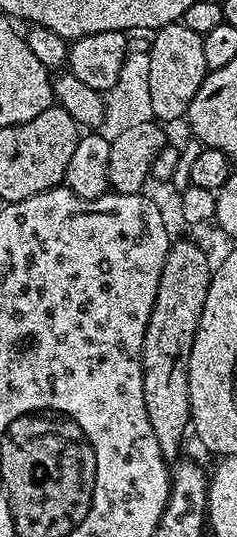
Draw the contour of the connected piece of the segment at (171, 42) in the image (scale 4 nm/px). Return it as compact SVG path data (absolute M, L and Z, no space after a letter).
M180 21L169 23L166 27L158 27L152 32L153 44L147 47L150 55L151 73L148 84L151 87L151 102L154 120L170 125L176 119L184 120L189 113L189 106L199 93L199 85L203 85L209 71L207 60L203 57L203 36L187 29Z

